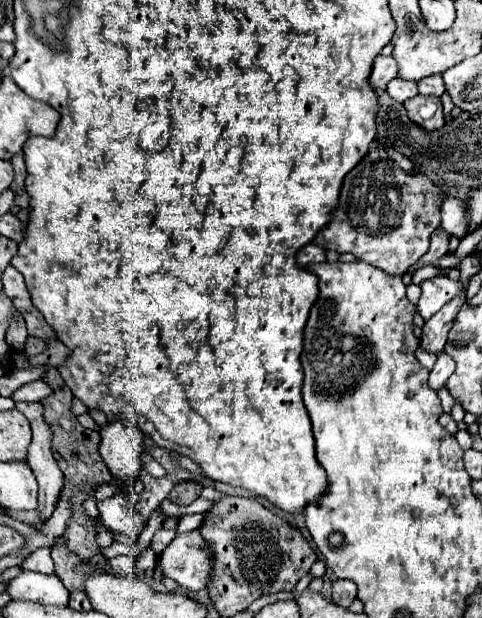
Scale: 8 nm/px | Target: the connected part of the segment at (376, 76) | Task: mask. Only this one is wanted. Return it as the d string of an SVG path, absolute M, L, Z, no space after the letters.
M377 57L373 61L373 71L369 75L369 83L373 89L385 89L391 79L397 77L397 63L393 57Z

